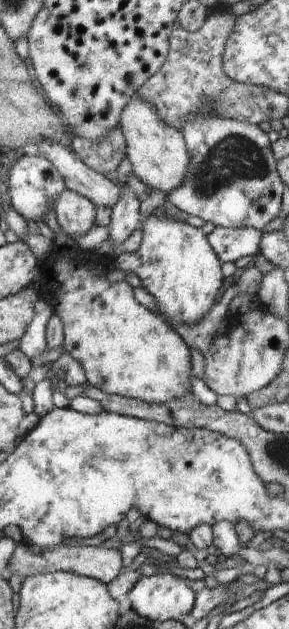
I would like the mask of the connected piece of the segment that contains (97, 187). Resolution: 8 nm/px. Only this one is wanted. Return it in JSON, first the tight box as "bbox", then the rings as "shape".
{"bbox":[35,139,120,208],"shape":[[[44,139],[35,150],[54,165],[68,190],[86,197],[94,206],[114,208],[120,187],[80,161],[70,146]]]}

